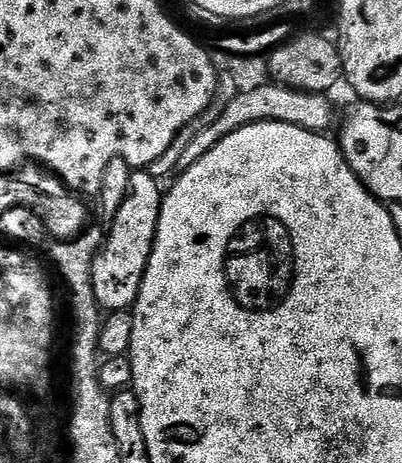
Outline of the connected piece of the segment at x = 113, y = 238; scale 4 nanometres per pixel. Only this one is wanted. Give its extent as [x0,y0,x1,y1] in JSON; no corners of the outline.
[92,170,164,313]

